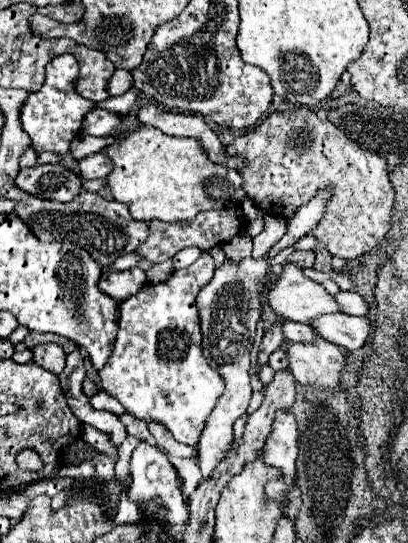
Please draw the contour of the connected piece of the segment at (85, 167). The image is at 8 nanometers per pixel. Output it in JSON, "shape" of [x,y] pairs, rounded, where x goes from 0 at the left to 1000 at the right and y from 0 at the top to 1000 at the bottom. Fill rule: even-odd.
{"shape":[[[235,282],[191,297],[191,315],[196,315],[191,322],[201,322],[201,330],[250,330],[270,319],[270,311],[275,311],[270,293],[255,282]]]}

